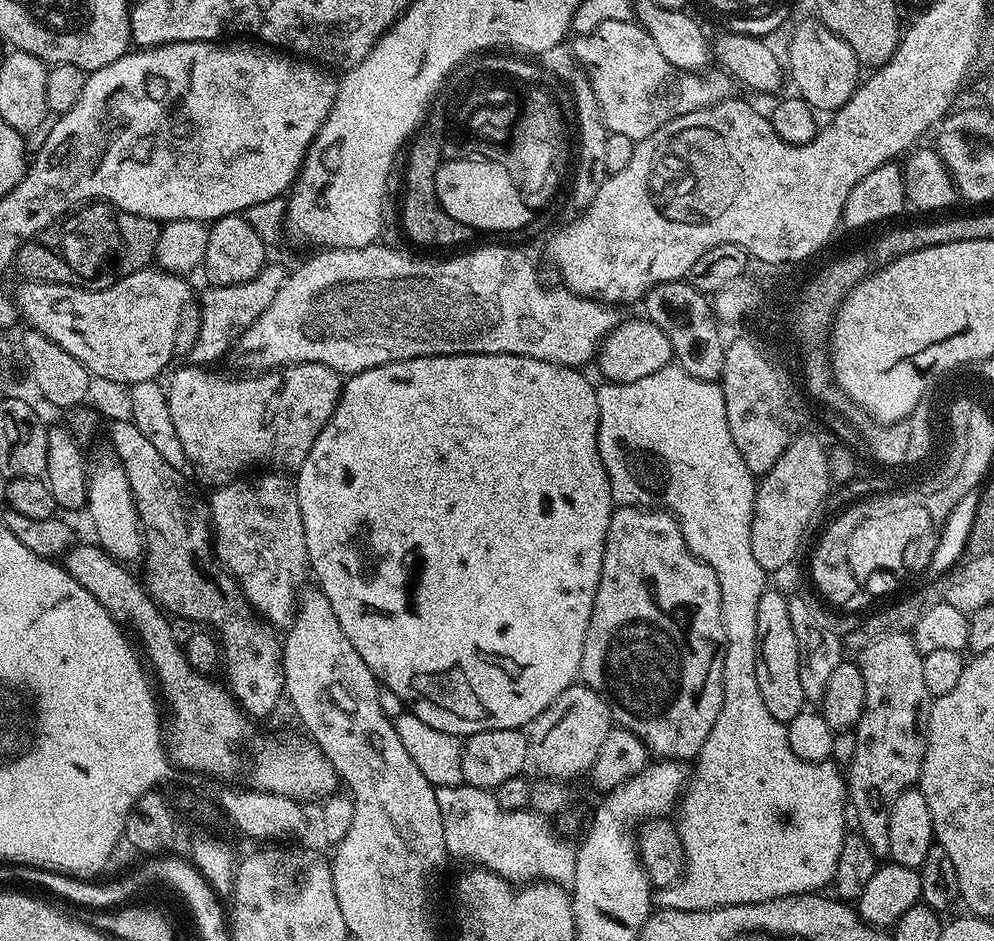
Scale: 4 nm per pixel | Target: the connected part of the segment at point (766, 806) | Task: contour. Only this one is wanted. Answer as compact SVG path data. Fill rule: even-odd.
M676 362L667 364L654 374L646 374L646 378L638 378L638 382L614 384L604 382L599 385L596 393L600 425L598 426L598 450L602 454L602 462L606 466L606 474L610 482L613 505L621 508L639 508L641 510L663 510L671 512L680 523L684 545L702 562L706 562L714 570L722 590L722 618L724 619L724 701L718 718L714 718L714 730L706 738L694 771L678 801L680 820L675 821L676 829L682 838L684 851L684 874L669 888L661 888L655 893L654 904L657 909L673 908L674 910L706 910L721 908L727 904L749 904L750 902L766 902L770 898L783 896L802 896L824 890L833 883L838 866L838 854L842 850L842 842L846 835L844 828L844 808L846 812L846 776L841 765L831 759L810 762L794 754L790 748L788 725L785 721L774 718L770 710L766 710L766 702L762 702L762 690L758 690L758 674L756 673L756 639L758 638L758 602L766 591L766 574L762 566L758 566L754 558L754 550L750 548L752 537L752 519L754 518L754 502L756 501L757 477L742 462L742 454L738 454L738 446L734 446L734 438L730 438L730 426L726 423L726 402L724 391L719 383L700 381L691 377Z

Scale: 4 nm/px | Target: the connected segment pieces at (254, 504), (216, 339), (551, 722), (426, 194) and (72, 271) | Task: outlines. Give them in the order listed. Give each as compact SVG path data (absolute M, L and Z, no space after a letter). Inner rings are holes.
M268 470L232 480L215 489L211 496L210 519L217 560L236 579L257 616L273 629L287 629L298 615L298 597L305 587L304 579L310 576L295 479L279 470Z
M265 263L264 269L250 282L238 286L212 286L208 293L199 297L200 301L200 329L196 335L196 341L190 353L191 363L196 366L212 366L215 360L220 360L224 355L233 351L234 345L240 336L252 325L274 302L278 290L282 290L286 268L280 264Z
M583 682L570 685L538 718L532 721L527 729L528 754L531 763L541 777L575 781L575 776L591 773L594 758L598 758L598 750L606 734L614 726L612 712L608 708L608 701L600 693L594 691Z
M440 122L432 124L432 128L429 129L429 133L425 133L425 137L420 137L420 141L417 141L416 149L412 155L412 167L409 173L409 191L408 191L408 204L404 206L399 205L398 212L400 213L400 220L404 223L404 232L413 240L416 244L421 244L424 248L452 248L448 250L456 250L467 242L471 236L474 236L474 230L470 226L466 226L466 222L458 222L458 218L450 218L449 215L445 215L444 211L441 211L437 207L435 202L435 196L433 196L432 186L432 172L436 167L437 153L440 149Z
M88 202L28 241L20 249L19 259L32 271L29 273L33 280L108 288L153 263L160 229L157 221L145 216L135 216L103 202Z

